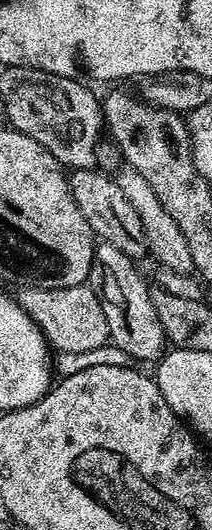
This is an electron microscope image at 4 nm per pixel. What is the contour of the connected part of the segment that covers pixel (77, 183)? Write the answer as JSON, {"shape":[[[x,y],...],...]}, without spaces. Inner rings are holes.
{"shape":[[[81,167],[73,170],[68,175],[68,187],[72,190],[78,209],[82,209],[82,217],[90,221],[90,229],[95,233],[97,240],[114,245],[114,249],[122,249],[122,253],[126,253],[133,261],[139,260],[139,255],[143,256],[146,251],[144,237],[140,233],[142,221],[134,205],[130,205],[126,193],[118,189],[115,178],[101,171],[96,167]]]}

